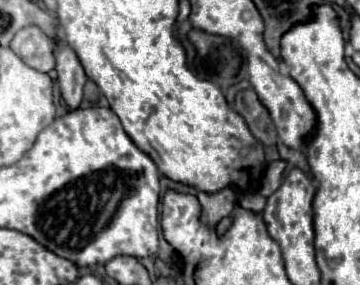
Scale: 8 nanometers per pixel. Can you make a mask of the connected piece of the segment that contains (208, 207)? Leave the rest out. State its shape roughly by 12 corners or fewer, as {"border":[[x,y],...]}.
{"border":[[232,188],[218,194],[198,192],[200,222],[214,228],[232,212],[238,196]]}

